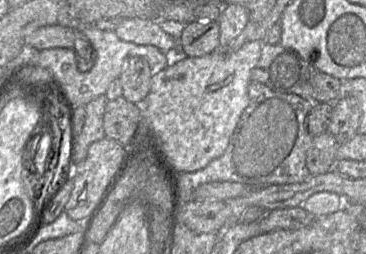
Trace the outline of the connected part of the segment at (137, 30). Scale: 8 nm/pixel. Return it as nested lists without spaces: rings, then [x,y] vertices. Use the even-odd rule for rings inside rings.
[[[134,17],[107,19],[92,26],[110,29],[116,33],[119,39],[125,42],[155,46],[164,54],[177,45],[176,39],[154,19]]]

